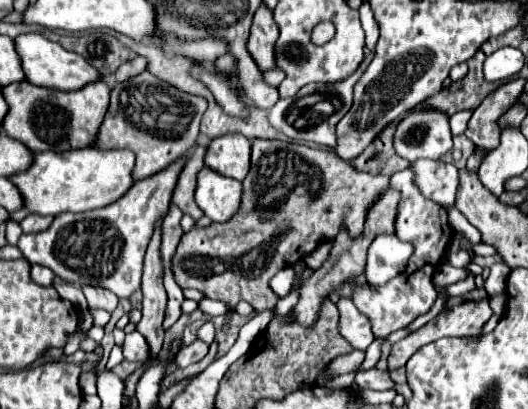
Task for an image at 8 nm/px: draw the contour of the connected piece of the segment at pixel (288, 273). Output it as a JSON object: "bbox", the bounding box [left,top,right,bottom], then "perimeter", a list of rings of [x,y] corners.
{"bbox":[271,267,295,297],"perimeter":[[[291,267],[287,269],[281,269],[273,279],[271,279],[271,287],[275,289],[275,293],[279,293],[279,297],[283,297],[291,285],[293,285],[293,277],[295,277],[295,271]]]}

